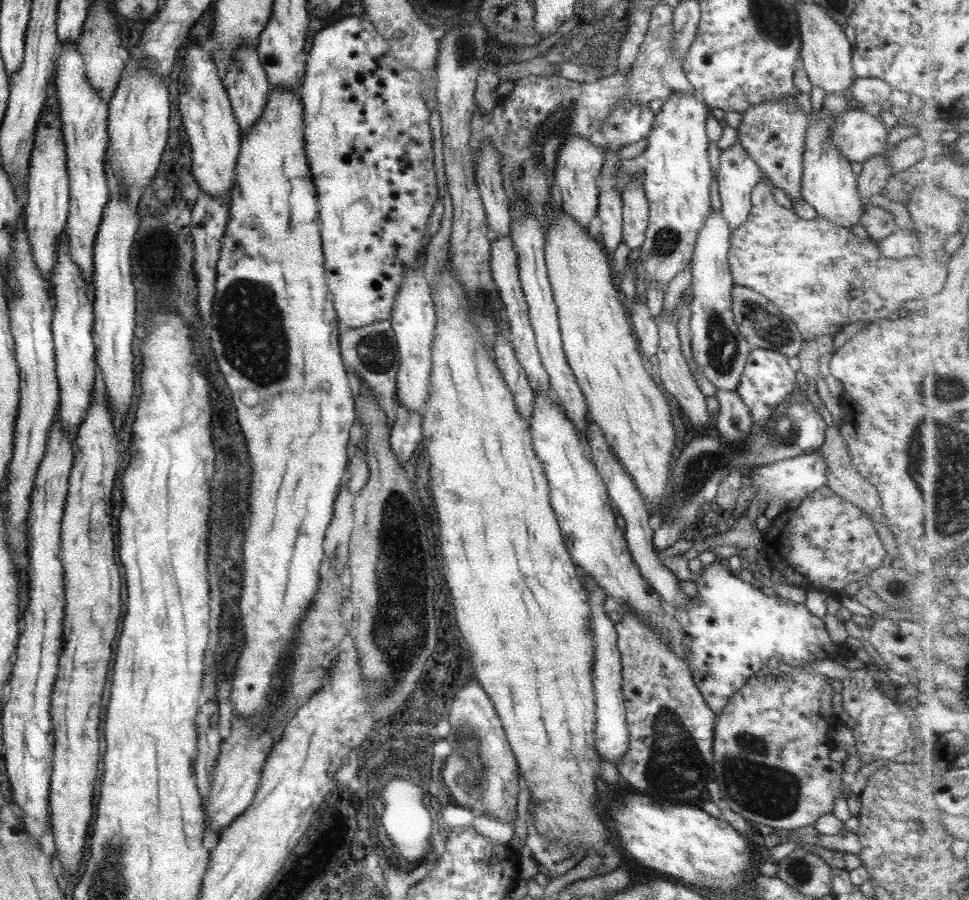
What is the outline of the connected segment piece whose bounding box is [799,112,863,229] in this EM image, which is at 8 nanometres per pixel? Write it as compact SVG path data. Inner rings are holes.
M835 114L830 115L818 122L808 122L805 132L805 145L801 167L801 186L799 193L801 199L805 200L816 212L816 217L826 219L834 226L852 229L860 222L860 214L863 206L859 201L855 186L856 176L850 168L850 163L838 154L838 151L830 144L830 125Z

